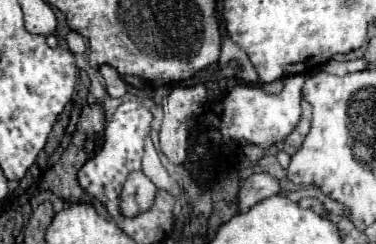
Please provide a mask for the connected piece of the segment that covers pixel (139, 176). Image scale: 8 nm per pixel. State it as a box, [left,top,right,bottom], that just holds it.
[120,171,156,217]

